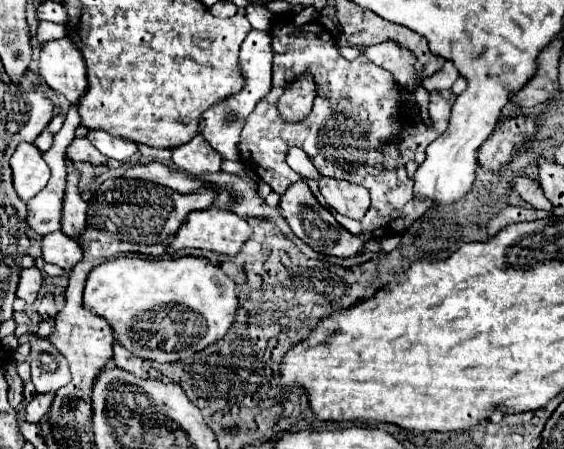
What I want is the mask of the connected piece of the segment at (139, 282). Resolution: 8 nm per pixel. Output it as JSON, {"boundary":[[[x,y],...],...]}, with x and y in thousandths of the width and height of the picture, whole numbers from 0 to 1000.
{"boundary":[[[223,570],[181,584],[156,610],[149,682],[199,726],[213,771],[252,802],[294,811],[326,802],[397,748],[418,699],[415,641],[415,624],[365,575],[252,579]]]}

